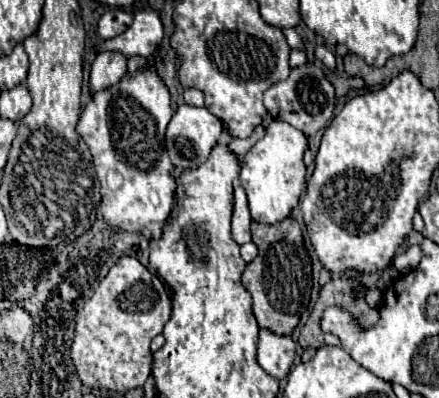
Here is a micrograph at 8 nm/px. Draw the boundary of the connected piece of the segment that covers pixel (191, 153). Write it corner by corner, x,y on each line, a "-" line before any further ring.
188,104
178,106
166,130
166,150
172,164
182,170
198,168
200,164
204,164
204,160
208,160
208,154
212,146
220,140
220,134
222,134
222,122
208,108
196,108

